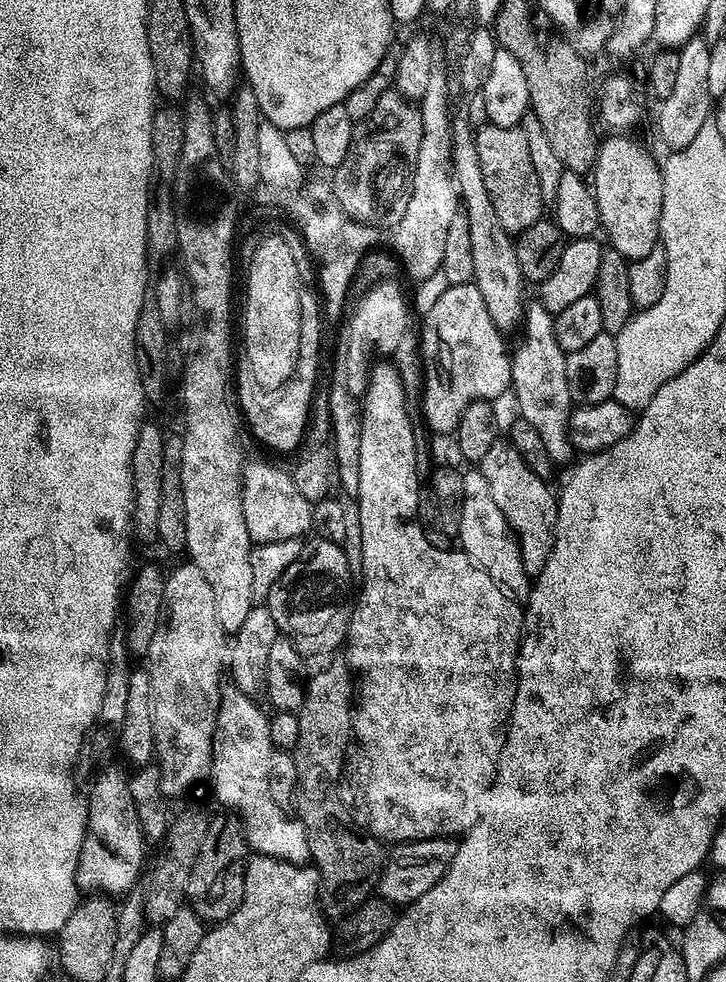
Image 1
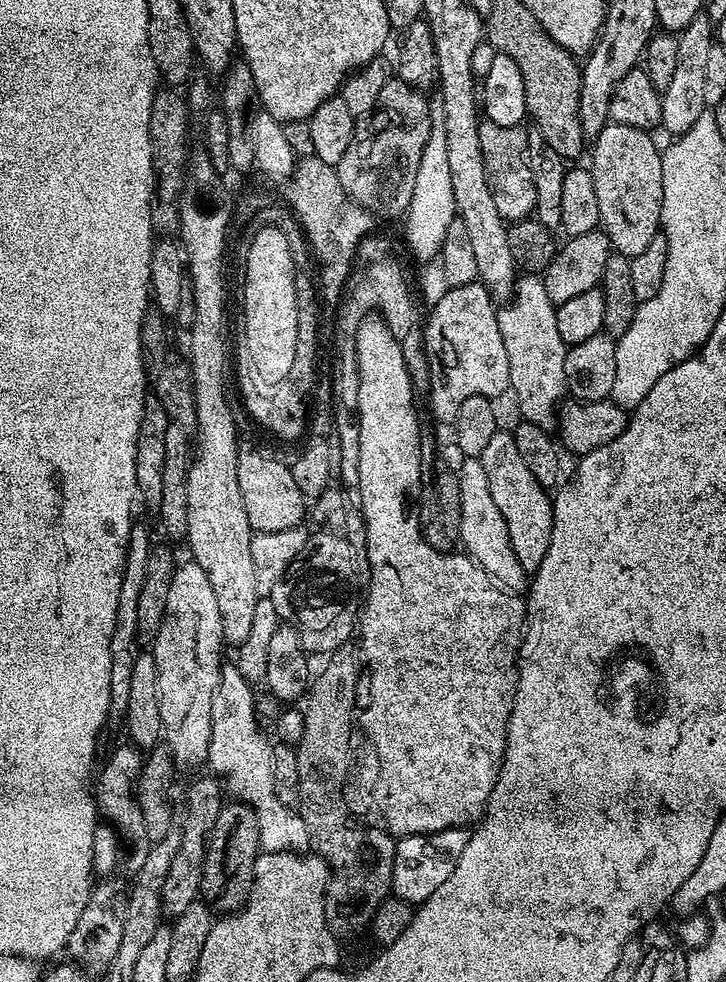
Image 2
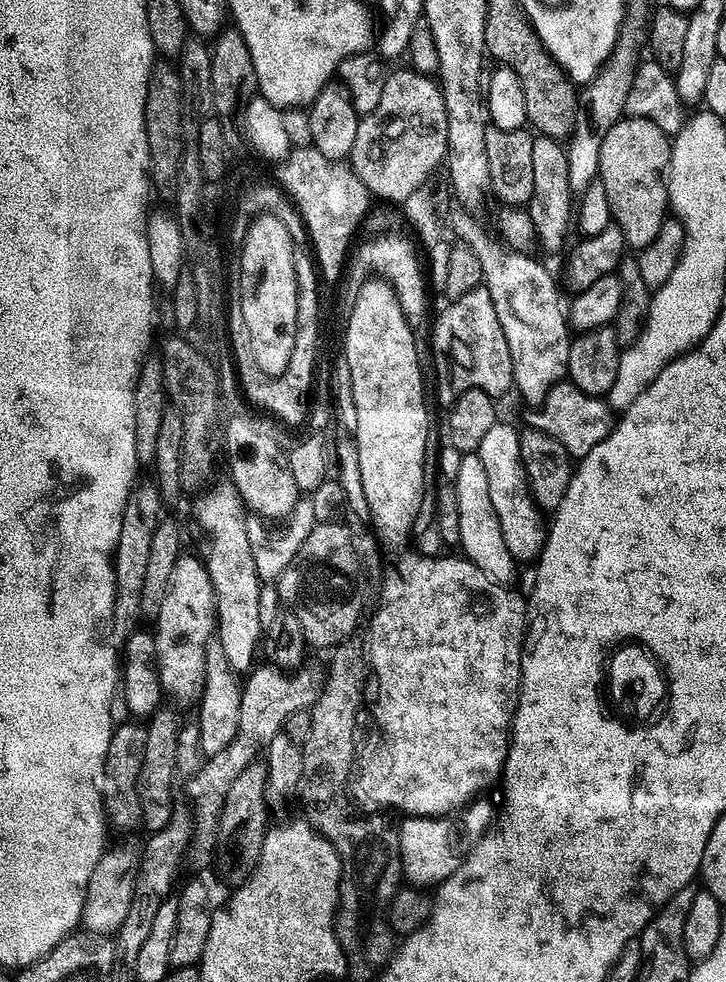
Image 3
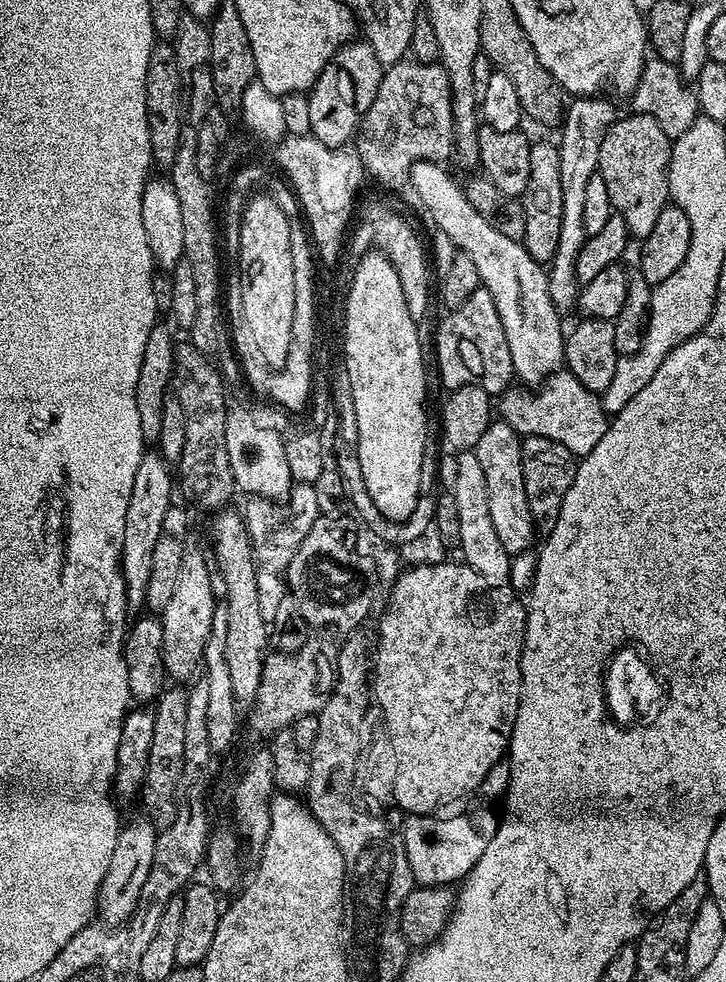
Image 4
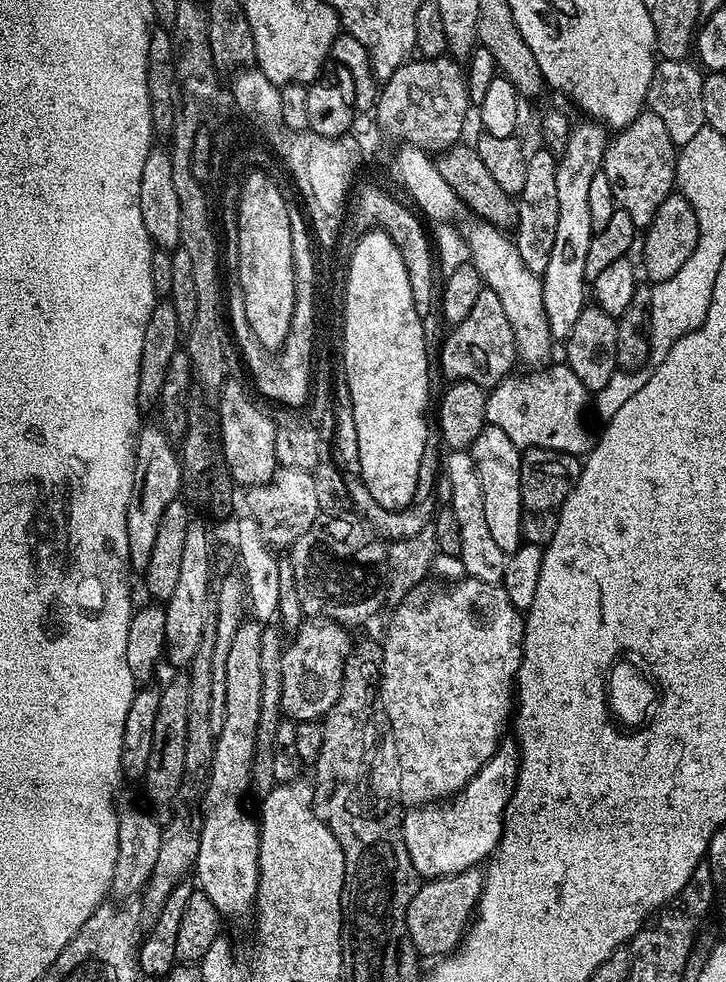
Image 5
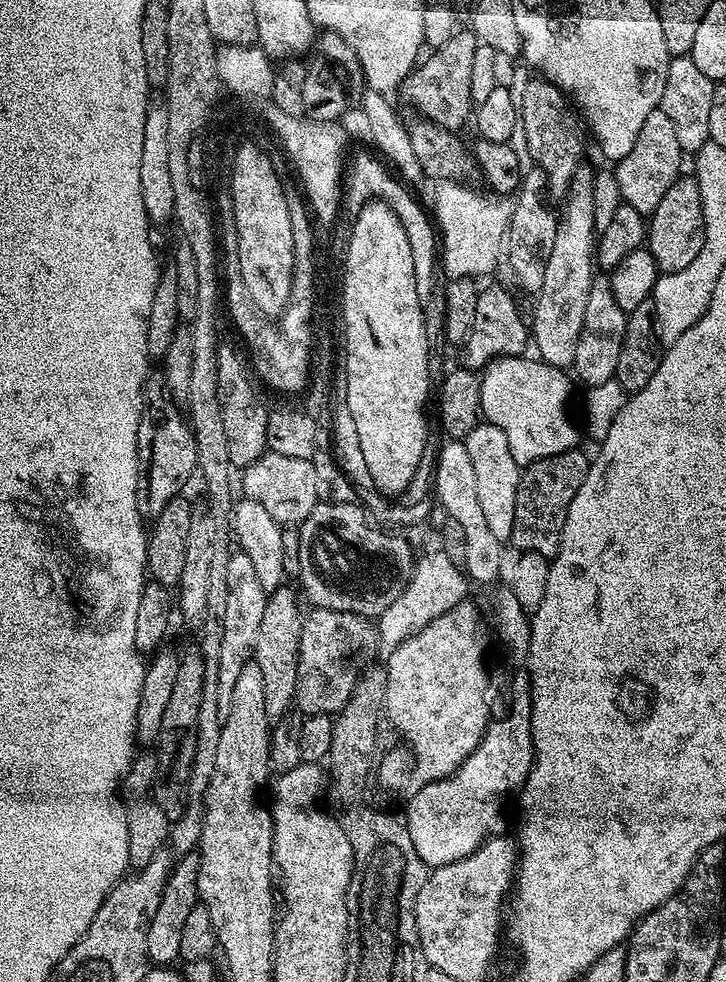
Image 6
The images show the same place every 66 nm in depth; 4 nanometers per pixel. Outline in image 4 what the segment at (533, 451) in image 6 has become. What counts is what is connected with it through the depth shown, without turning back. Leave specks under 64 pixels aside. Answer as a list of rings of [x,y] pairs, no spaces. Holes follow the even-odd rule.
[[[559,370],[549,376],[535,390],[528,386],[512,386],[499,397],[498,412],[503,423],[509,424],[516,435],[545,436],[554,442],[562,442],[573,456],[583,458],[602,442],[610,423],[609,413],[604,410],[604,401],[597,393],[586,390],[578,378],[567,370]]]

